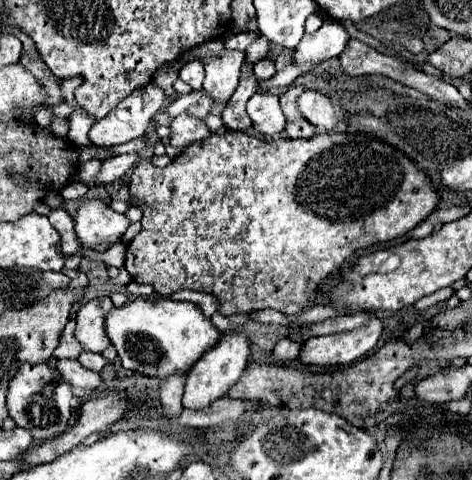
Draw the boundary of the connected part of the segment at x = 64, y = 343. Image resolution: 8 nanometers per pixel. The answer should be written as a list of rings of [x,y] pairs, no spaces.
[[[70,319],[66,323],[66,329],[62,331],[60,337],[60,345],[54,351],[54,357],[58,359],[76,359],[82,353],[82,345],[74,339],[74,321]]]

